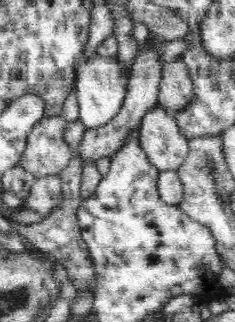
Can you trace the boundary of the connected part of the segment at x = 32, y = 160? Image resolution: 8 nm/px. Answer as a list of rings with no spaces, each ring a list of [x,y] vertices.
[[[60,115],[45,116],[28,133],[20,168],[35,178],[59,176],[73,160],[74,150],[64,140],[67,121]]]

